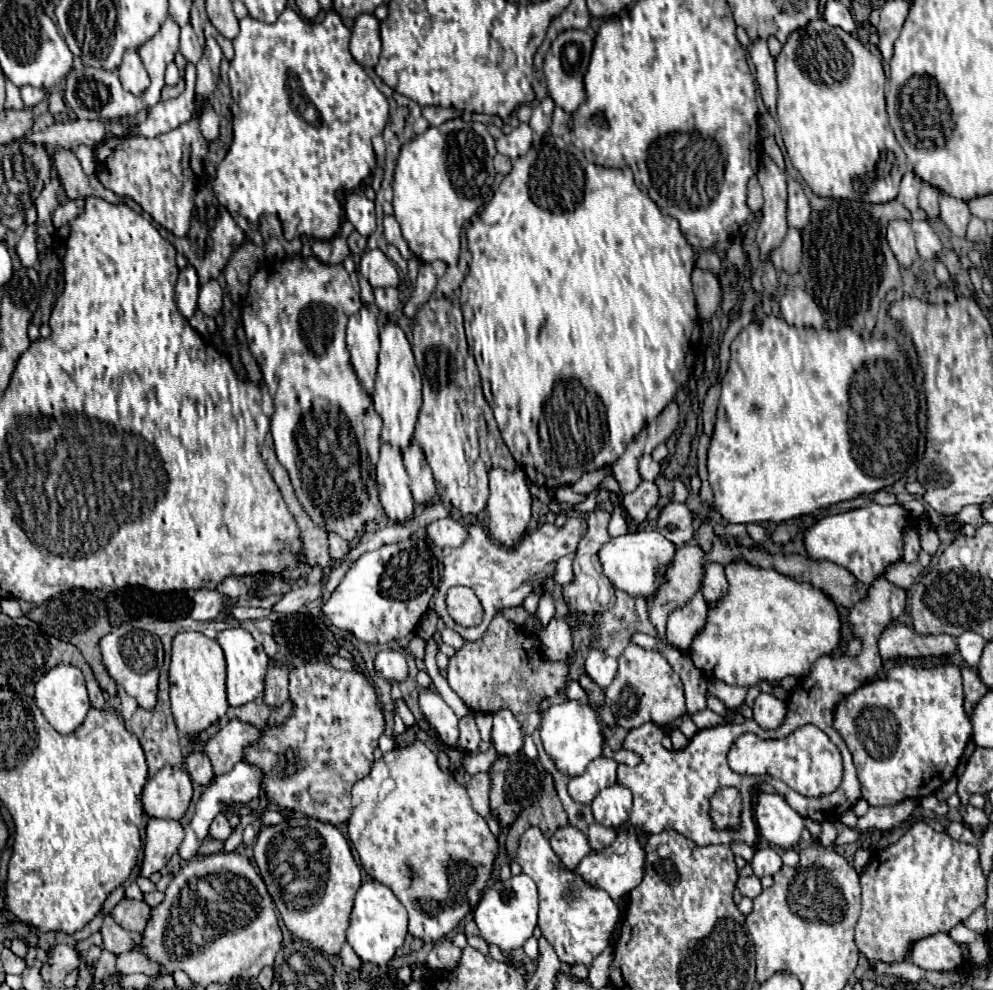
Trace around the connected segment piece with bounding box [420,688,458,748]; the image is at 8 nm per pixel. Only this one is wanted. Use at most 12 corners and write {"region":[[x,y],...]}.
{"region":[[436,690],[420,710],[440,740],[458,748],[458,716]]}

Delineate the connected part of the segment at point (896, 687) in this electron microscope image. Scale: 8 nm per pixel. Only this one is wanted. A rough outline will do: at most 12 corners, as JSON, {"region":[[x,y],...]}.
{"region":[[894,666],[834,726],[870,806],[936,794],[972,736],[956,666]]}

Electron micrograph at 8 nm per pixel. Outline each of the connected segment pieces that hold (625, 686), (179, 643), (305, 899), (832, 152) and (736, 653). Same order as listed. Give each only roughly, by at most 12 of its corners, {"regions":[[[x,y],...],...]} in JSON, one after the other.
{"regions":[[[628,644],[606,688],[624,730],[686,712],[660,652]],[[216,640],[172,644],[170,704],[184,734],[226,716],[226,662]],[[332,824],[264,826],[254,860],[292,936],[338,956],[360,866]],[[816,20],[776,60],[782,140],[824,198],[884,204],[906,158],[882,60]],[[726,564],[688,654],[736,686],[804,678],[840,646],[830,596]]]}

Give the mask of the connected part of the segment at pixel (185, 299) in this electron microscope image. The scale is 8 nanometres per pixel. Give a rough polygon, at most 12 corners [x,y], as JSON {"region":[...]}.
{"region":[[192,266],[180,270],[175,285],[178,310],[196,312],[198,276]]}

